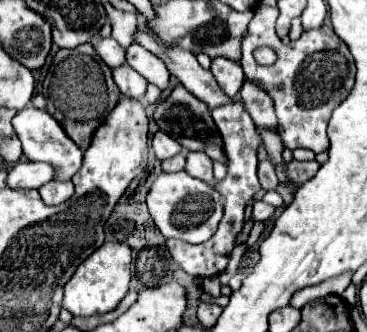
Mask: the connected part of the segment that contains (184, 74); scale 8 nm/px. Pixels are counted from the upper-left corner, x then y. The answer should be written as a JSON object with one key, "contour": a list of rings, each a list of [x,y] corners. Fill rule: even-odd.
{"contour":[[[147,29],[135,31],[135,43],[147,47],[147,51],[151,51],[153,55],[159,55],[163,63],[167,63],[171,75],[175,75],[189,93],[193,93],[197,99],[207,103],[209,109],[235,103],[233,97],[223,95],[223,89],[215,83],[215,77],[197,63],[197,57],[191,51],[183,51],[183,47],[171,47],[159,43],[159,39],[155,39],[155,33]]]}

